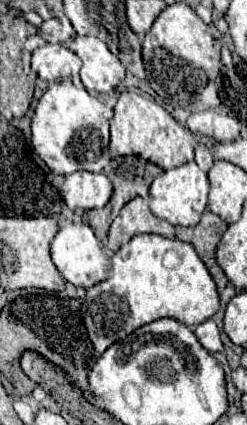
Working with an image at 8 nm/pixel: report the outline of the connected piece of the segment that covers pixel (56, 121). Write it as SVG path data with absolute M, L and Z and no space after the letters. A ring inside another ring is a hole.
M72 80L50 84L38 100L32 116L32 148L54 174L72 174L78 170L102 172L110 164L108 156L108 122L112 108L90 96L86 88L78 88Z

